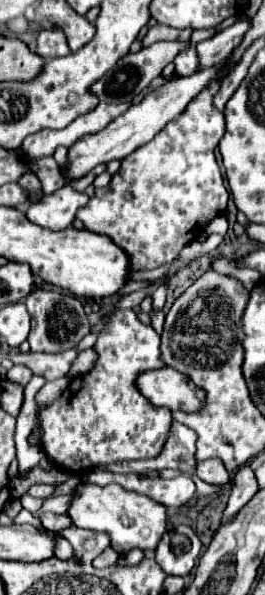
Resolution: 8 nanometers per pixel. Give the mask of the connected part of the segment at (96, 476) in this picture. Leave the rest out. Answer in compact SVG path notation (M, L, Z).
M94 469L86 475L86 481L96 483L96 485L118 483L126 491L136 491L140 495L146 495L146 497L154 499L160 505L174 507L174 509L186 505L196 493L194 481L188 475L180 475L180 477L174 477L174 479L148 479L148 477L140 477L136 473L118 475L118 473L108 473L108 471L102 471L102 469Z

